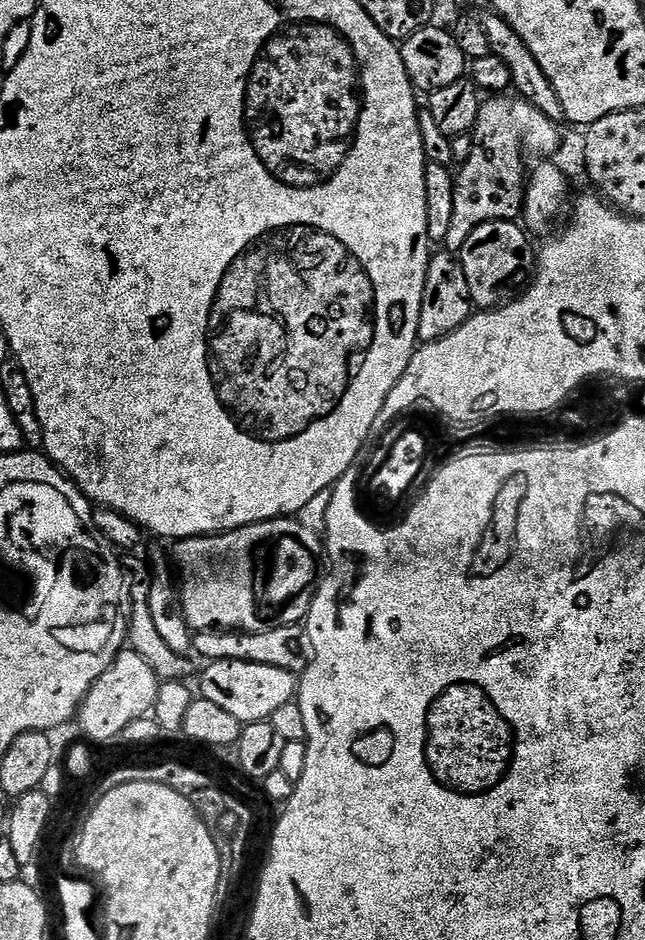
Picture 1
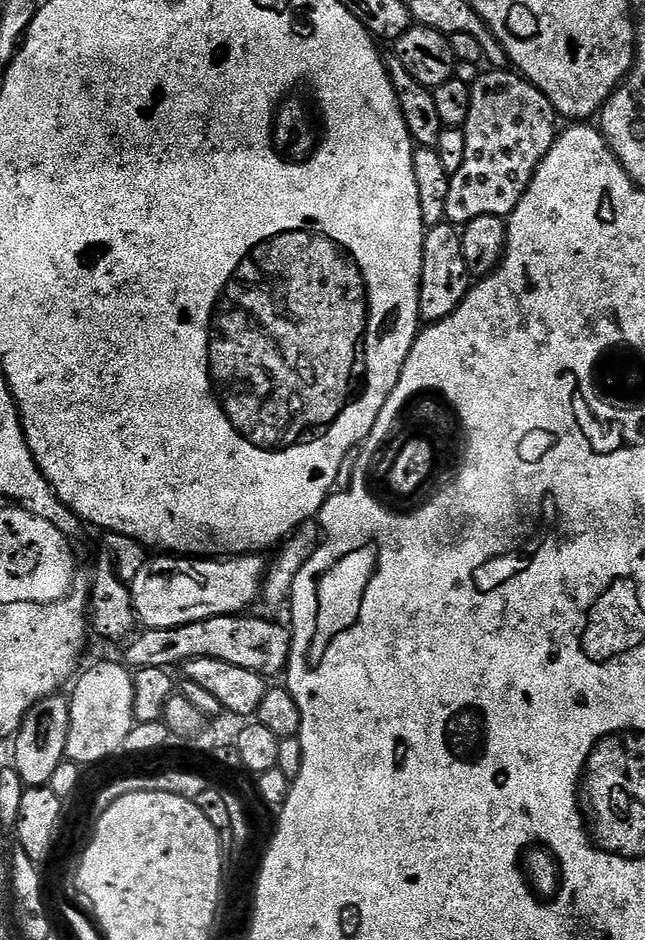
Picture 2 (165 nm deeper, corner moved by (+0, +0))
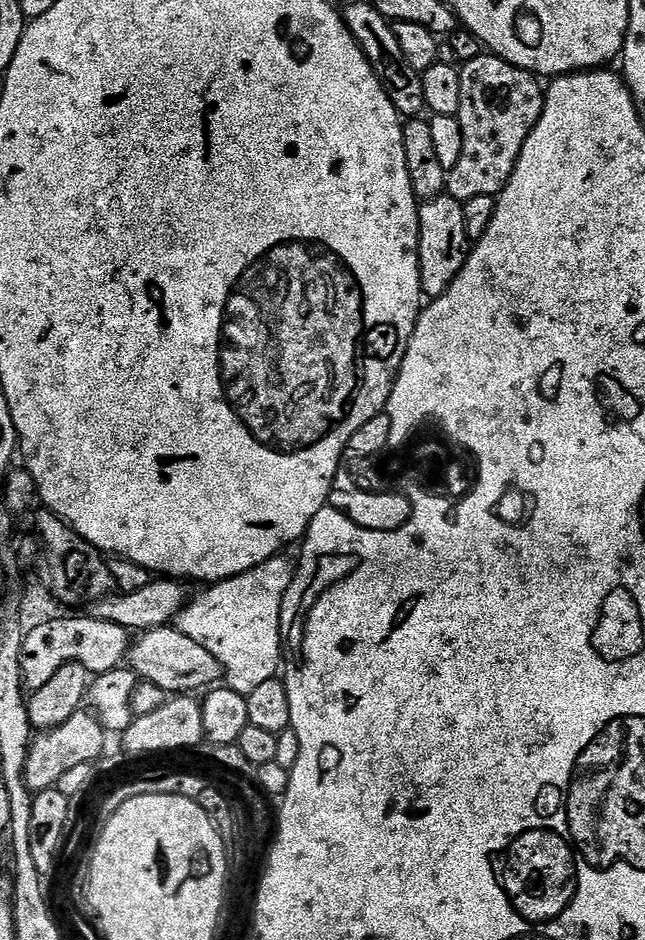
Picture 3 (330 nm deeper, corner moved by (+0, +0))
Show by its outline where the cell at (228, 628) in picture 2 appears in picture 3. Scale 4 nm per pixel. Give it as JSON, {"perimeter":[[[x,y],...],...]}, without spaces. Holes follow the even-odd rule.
{"perimeter":[[[66,614],[61,621],[49,622],[31,630],[22,642],[21,672],[24,687],[35,690],[46,686],[54,674],[67,664],[86,666],[89,674],[99,674],[106,670],[114,670],[125,663],[130,647],[129,629],[118,626],[114,622],[96,620],[91,614],[72,616]]]}

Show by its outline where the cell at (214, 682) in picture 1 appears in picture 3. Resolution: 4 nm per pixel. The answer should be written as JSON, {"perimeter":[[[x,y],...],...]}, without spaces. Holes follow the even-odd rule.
{"perimeter":[[[175,626],[149,628],[137,636],[140,637],[131,641],[126,660],[140,680],[154,682],[154,686],[162,686],[169,694],[196,694],[199,688],[208,690],[224,680],[224,668],[218,658]]]}

